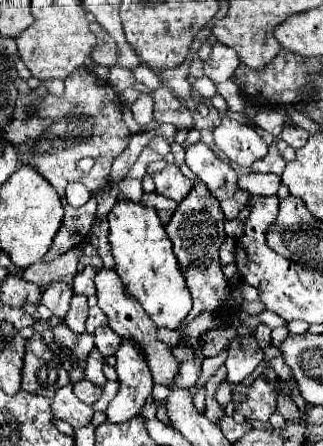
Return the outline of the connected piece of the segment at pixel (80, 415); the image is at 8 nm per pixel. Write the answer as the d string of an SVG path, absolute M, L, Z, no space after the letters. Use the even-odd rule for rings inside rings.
M65 385L55 393L51 403L51 413L55 419L67 421L71 427L89 425L93 417L93 409L73 395L71 385Z

